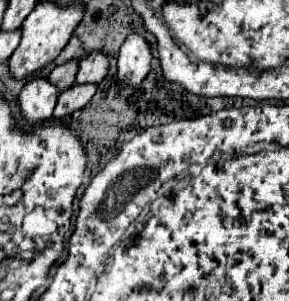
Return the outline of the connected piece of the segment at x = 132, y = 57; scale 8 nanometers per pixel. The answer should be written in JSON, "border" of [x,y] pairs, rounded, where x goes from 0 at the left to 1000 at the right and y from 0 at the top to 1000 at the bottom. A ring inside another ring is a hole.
{"border":[[[453,113],[412,166],[405,259],[446,286],[474,286],[516,246],[522,233],[516,213],[522,213],[522,166],[509,140],[488,120]]]}

